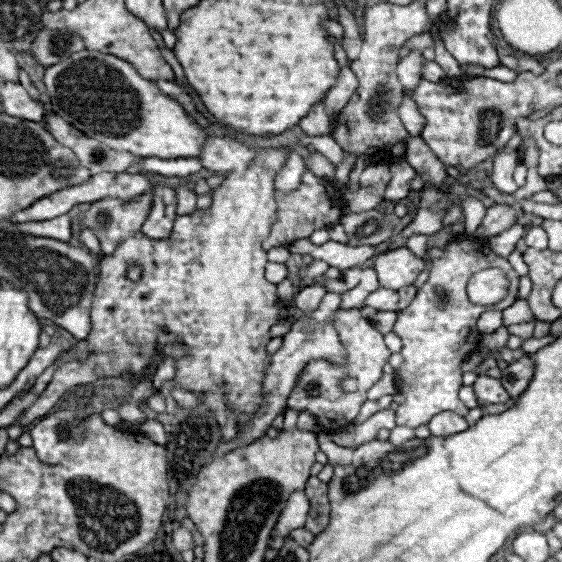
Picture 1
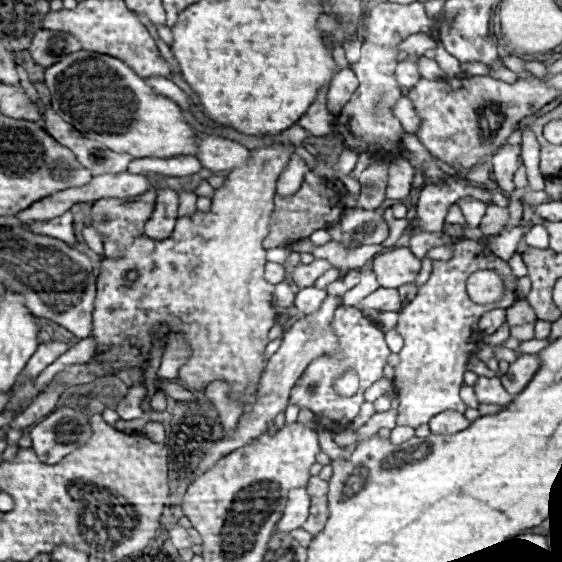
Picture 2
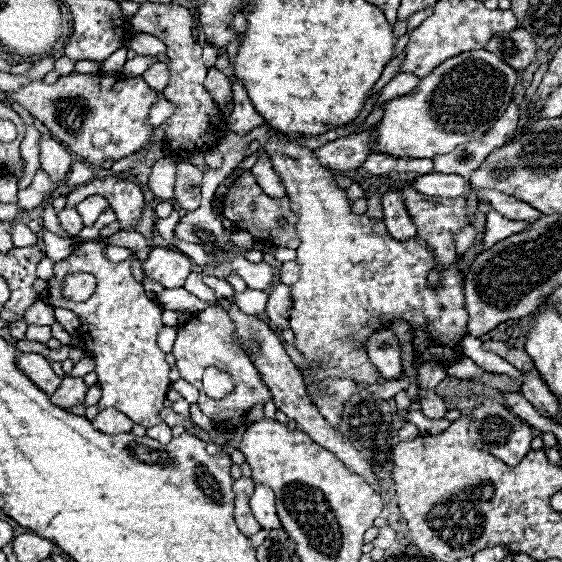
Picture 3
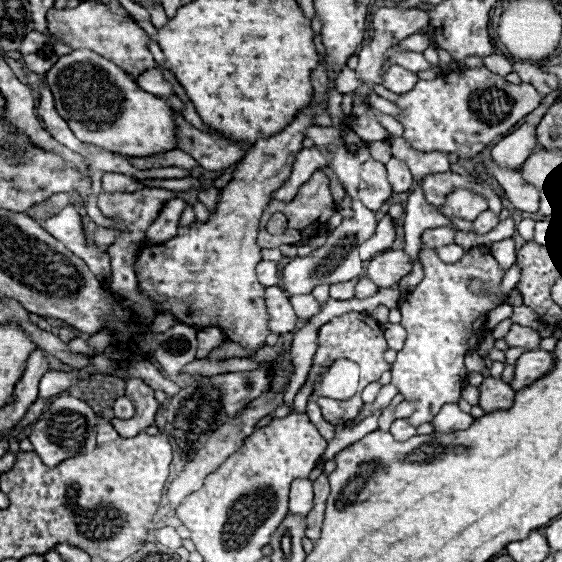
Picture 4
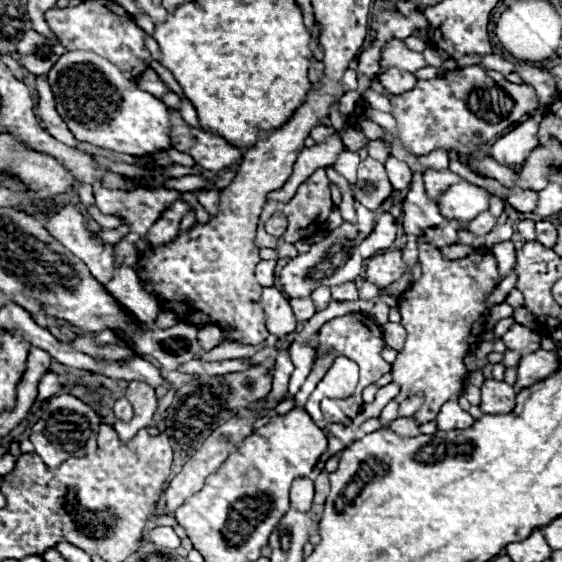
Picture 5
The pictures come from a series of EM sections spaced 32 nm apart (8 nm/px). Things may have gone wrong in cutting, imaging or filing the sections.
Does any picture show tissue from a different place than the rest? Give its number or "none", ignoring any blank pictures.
none

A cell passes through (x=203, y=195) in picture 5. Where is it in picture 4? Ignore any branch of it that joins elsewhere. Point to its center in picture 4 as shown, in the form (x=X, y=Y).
(x=209, y=197)

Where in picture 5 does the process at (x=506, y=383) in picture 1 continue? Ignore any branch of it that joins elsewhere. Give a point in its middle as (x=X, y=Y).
(x=540, y=365)

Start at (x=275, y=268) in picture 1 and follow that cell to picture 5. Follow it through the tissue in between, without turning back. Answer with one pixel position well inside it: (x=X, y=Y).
(x=264, y=275)

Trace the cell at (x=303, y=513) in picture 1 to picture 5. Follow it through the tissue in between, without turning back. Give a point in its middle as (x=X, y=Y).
(x=302, y=492)

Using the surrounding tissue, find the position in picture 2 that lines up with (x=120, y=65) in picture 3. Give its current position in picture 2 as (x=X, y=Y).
(x=441, y=65)

